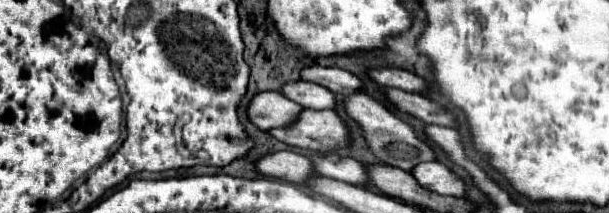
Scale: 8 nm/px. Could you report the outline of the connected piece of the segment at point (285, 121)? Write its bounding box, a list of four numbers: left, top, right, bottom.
[248,93,302,131]

